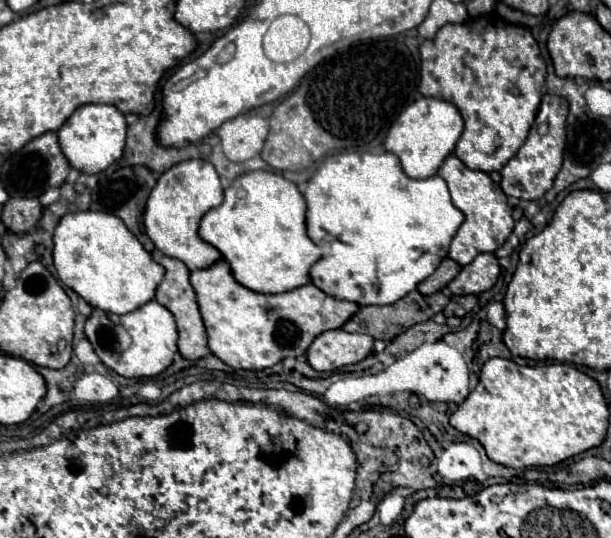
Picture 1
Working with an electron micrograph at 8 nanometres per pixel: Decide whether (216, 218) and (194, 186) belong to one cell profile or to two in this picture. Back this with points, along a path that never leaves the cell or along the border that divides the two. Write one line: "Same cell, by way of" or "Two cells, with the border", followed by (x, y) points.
Two cells, with the border (214, 246), (200, 238), (199, 225), (202, 218), (212, 208), (217, 208), (222, 204), (226, 186)

